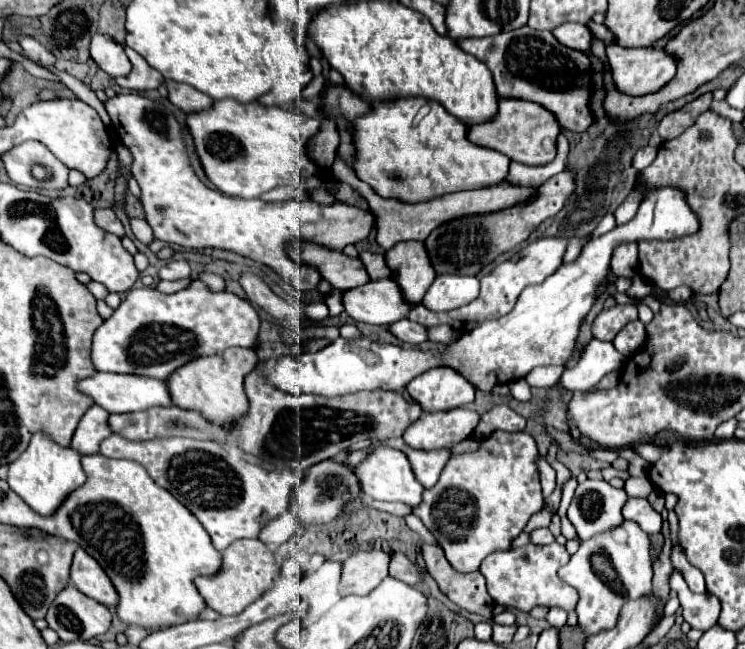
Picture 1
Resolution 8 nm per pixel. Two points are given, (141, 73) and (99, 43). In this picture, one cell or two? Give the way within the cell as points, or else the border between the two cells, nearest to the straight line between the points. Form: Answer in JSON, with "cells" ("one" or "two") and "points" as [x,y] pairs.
{"cells":"two","points":[[113,78],[119,76],[127,76],[127,74],[129,74],[129,72],[131,71],[132,66],[129,62],[129,57],[125,54],[124,45]]}

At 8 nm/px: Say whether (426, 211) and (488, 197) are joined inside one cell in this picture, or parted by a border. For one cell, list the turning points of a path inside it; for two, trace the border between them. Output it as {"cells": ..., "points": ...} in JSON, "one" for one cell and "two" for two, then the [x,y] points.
{"cells":"one","points":[[457,210]]}

